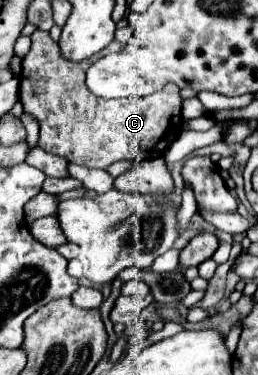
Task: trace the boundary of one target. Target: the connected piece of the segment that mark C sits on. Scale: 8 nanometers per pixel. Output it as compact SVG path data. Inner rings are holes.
M34 31L30 39L32 47L22 61L20 99L24 111L40 121L38 147L44 151L88 169L108 169L120 159L138 163L140 159L162 155L172 139L178 137L182 129L182 99L176 85L168 83L162 91L138 99L102 99L86 87L86 69L106 53L118 51L118 41L84 61L68 61L58 43L50 39L50 33ZM110 109L114 109L114 115L110 115Z

